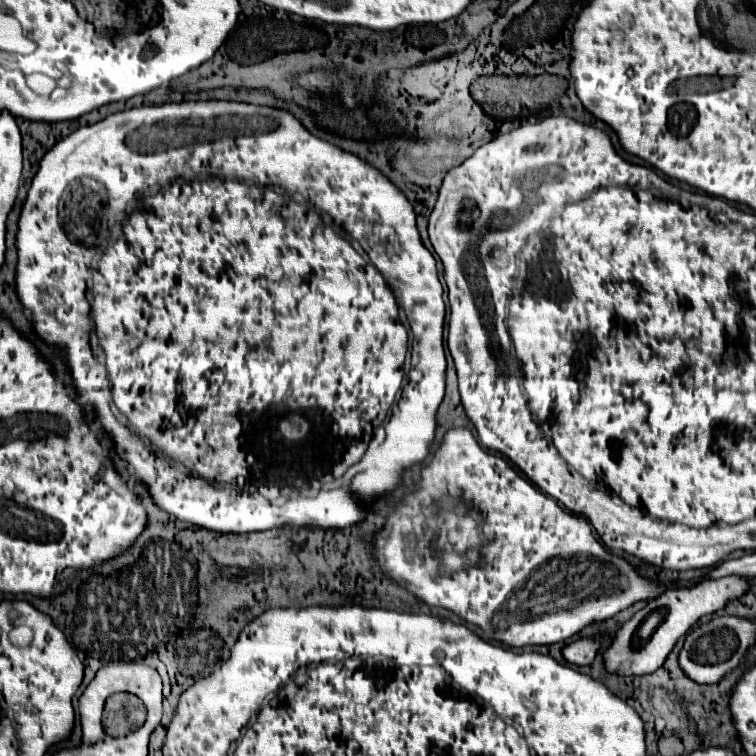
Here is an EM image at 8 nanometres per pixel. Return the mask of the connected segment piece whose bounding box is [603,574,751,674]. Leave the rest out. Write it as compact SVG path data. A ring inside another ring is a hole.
M731 574L731 576L723 576L723 578L705 578L693 586L677 586L677 588L669 588L669 590L661 592L655 600L647 602L631 620L627 620L615 632L615 640L613 640L611 648L607 648L603 654L605 668L609 672L617 672L617 674L655 672L655 668L659 668L665 662L665 658L669 656L669 652L673 650L677 640L681 636L685 636L699 622L699 618L723 610L727 606L727 602L741 598L749 590L751 590L751 580L747 576ZM653 612L657 612L661 616L661 620L649 636L643 636L641 628L643 628L645 620L649 618L649 614L653 614Z

